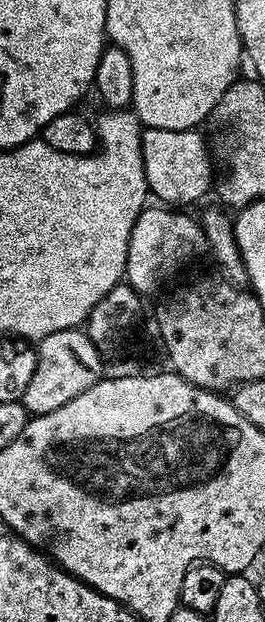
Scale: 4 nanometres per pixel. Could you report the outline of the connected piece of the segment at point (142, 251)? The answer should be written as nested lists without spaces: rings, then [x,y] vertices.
[[[151,204],[137,216],[137,224],[133,224],[133,232],[129,236],[125,282],[140,296],[153,293],[166,278],[173,277],[182,266],[189,265],[199,253],[207,250],[207,237],[203,235],[200,219],[190,218],[187,214],[190,213],[180,212],[178,209],[168,208],[162,204]]]

